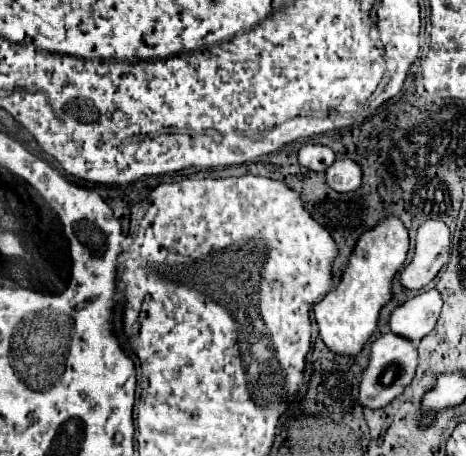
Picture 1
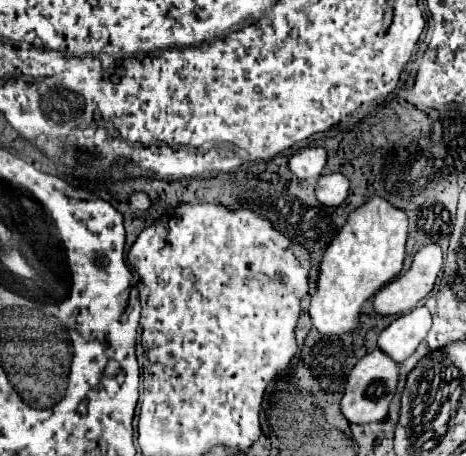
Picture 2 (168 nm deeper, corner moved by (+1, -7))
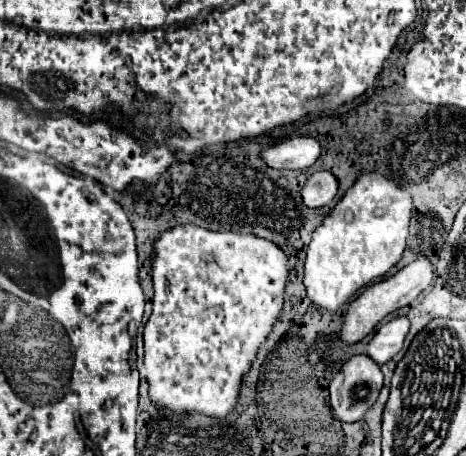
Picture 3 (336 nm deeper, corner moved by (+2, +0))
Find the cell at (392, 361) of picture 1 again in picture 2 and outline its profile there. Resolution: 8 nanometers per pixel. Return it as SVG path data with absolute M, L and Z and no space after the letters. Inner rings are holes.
M381 350L369 352L353 366L353 370L347 376L345 392L339 402L341 414L351 424L369 424L369 422L383 420L383 416L387 416L389 402L397 390L397 380L399 380L399 364L387 358Z

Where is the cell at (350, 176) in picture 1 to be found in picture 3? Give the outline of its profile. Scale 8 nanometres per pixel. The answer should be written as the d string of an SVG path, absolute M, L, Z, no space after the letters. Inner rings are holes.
M318 171L304 185L302 199L304 199L304 205L324 207L332 203L336 193L338 193L338 179L328 171Z

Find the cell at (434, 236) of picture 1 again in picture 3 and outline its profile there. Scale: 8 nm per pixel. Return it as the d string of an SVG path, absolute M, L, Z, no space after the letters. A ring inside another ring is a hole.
M418 255L410 265L402 267L396 275L386 277L386 279L382 279L380 283L374 283L374 285L366 287L366 289L358 295L358 299L350 303L348 313L346 313L346 319L344 319L344 327L342 327L340 339L342 339L344 343L348 343L348 345L358 343L360 339L364 339L364 337L380 323L380 319L384 319L386 315L390 315L392 311L396 311L396 309L400 309L400 307L406 307L406 305L410 305L412 301L416 301L416 297L418 297L426 287L430 287L432 277L434 277L434 265L432 265L430 257Z

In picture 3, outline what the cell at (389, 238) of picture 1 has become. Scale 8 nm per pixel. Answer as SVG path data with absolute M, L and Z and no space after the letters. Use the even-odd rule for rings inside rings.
M366 173L358 177L354 187L346 191L326 221L312 233L304 271L308 299L316 307L334 313L358 289L388 273L388 269L402 259L410 213L410 195L394 181L378 173ZM346 211L352 211L352 221L346 221Z

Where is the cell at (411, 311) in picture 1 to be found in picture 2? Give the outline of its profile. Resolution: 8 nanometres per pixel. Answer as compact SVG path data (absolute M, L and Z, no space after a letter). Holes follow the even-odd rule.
M425 306L411 310L409 314L399 316L393 320L379 336L377 348L383 350L391 360L403 362L409 358L419 342L427 336L431 328L431 316Z

